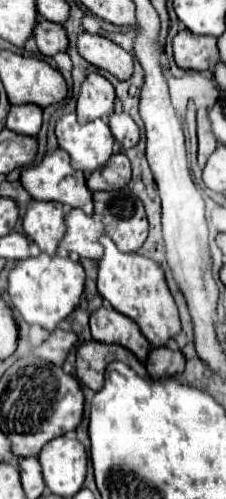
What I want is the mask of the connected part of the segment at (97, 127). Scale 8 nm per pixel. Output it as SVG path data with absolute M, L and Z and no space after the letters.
M74 112L56 120L56 138L60 148L70 154L72 168L82 170L86 176L108 162L114 144L106 120L100 118L82 126Z

